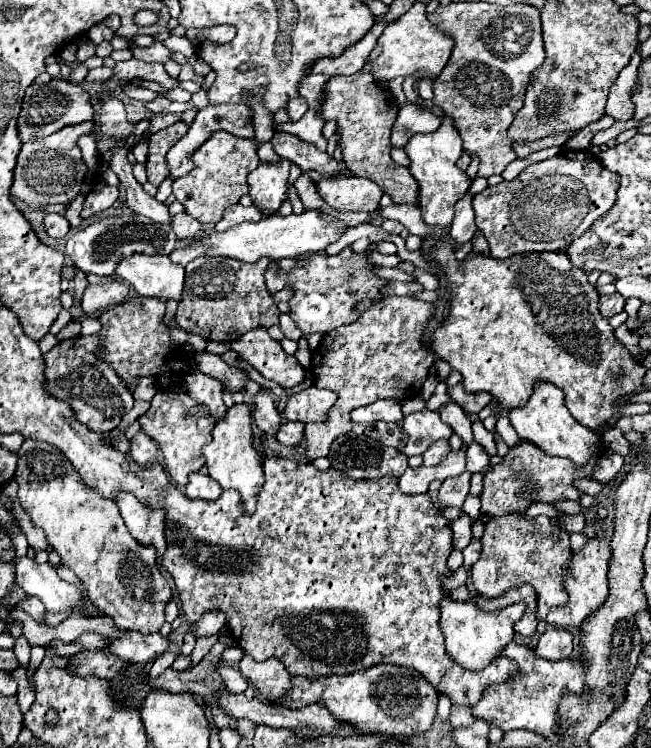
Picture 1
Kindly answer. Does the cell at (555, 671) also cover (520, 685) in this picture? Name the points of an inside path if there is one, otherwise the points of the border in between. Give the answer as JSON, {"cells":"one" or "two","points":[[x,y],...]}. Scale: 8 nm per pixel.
{"cells":"one","points":[[520,683]]}

